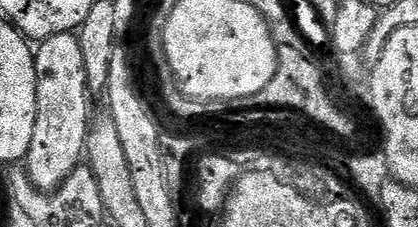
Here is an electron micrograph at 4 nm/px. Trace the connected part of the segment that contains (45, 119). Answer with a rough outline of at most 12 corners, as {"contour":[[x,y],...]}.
{"contour":[[77,33],[34,50],[24,159],[49,192],[83,161],[92,95]]}

